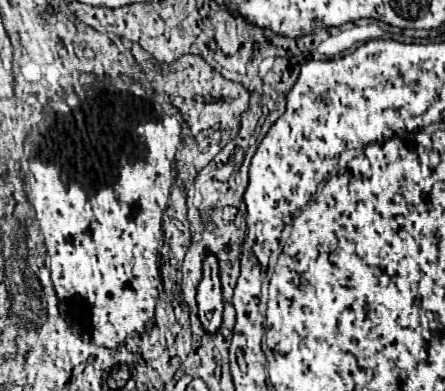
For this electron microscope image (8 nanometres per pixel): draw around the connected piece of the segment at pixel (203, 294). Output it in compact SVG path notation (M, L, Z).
M206 257L204 261L204 279L198 287L198 319L206 333L216 335L222 325L222 289L218 279L218 261L216 257Z

